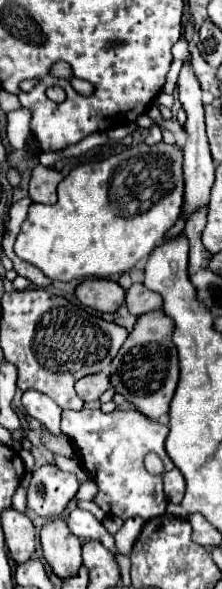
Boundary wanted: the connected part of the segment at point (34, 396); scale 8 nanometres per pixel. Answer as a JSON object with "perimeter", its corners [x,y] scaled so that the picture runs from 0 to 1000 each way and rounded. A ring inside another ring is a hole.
{"perimeter":[[[140,659],[140,662],[113,662],[104,666],[95,683],[113,689],[113,699],[140,710],[194,716],[239,733],[239,740],[266,740],[275,737],[275,730],[266,730],[275,693],[221,672],[203,672],[203,669],[185,669],[185,666],[167,666],[167,662]]]}

